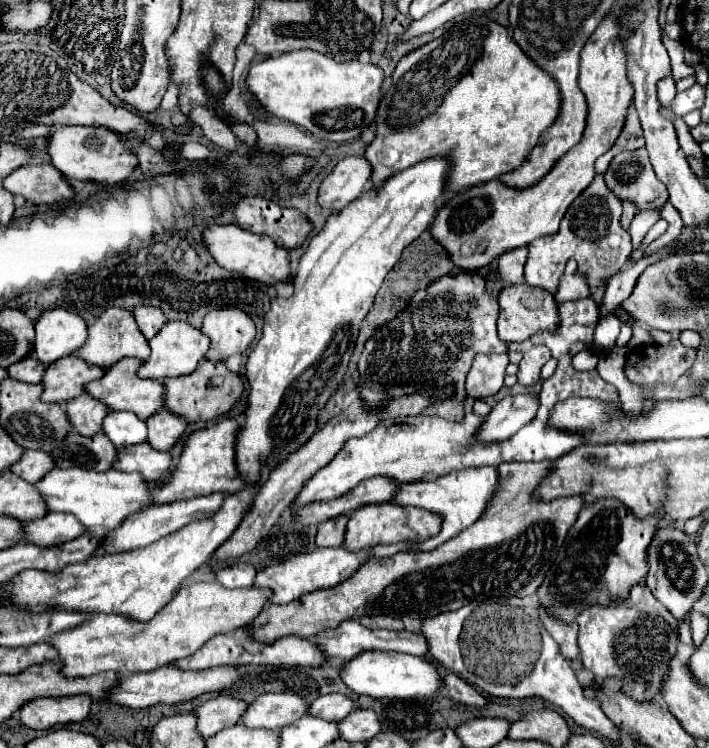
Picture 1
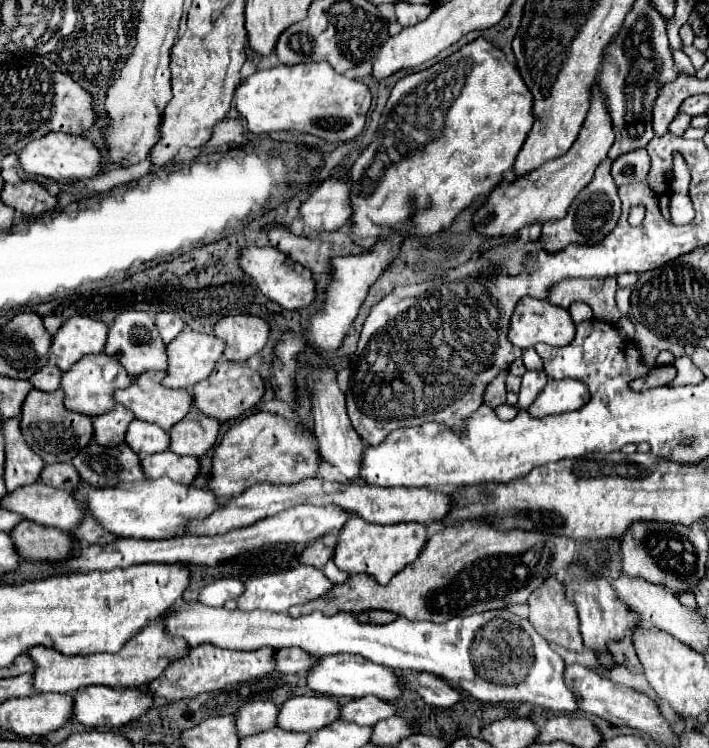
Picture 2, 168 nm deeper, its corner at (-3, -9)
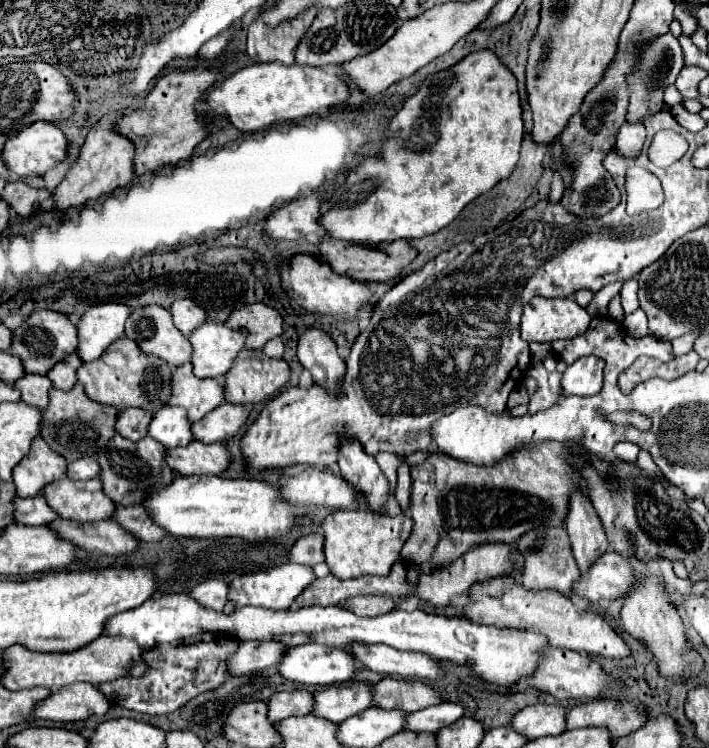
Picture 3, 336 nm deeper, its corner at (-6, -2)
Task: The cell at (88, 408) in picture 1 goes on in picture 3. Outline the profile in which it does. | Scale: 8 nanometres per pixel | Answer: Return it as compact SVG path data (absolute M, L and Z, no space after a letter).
M125 408L117 414L115 430L119 436L135 442L147 434L149 420L151 420L151 412L145 412L143 408Z

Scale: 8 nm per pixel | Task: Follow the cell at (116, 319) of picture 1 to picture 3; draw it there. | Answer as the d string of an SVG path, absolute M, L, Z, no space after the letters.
M157 304L131 312L129 320L125 322L125 338L135 340L141 352L157 356L173 366L189 362L191 358L187 336L173 326L169 310Z

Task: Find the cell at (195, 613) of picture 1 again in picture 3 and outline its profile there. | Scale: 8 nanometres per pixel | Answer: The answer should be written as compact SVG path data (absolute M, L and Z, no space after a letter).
M107 632L97 640L93 640L93 644L87 644L77 652L43 654L15 644L13 648L5 650L1 658L7 668L5 676L1 678L1 684L9 690L23 690L33 686L45 686L49 690L57 690L73 682L89 682L97 686L109 680L117 680L121 676L143 676L147 670L143 660L143 648L135 640L127 640L127 636L109 636Z

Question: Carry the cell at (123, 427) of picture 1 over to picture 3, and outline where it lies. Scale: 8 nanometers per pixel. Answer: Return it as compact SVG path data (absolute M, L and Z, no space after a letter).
M165 406L153 414L147 432L165 448L177 448L193 440L189 428L191 428L191 422L187 420L187 414L183 408Z

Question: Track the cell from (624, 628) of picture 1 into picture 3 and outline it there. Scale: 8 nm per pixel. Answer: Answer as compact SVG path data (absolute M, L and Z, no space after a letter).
M571 496L571 508L565 520L565 528L573 548L573 558L577 560L579 570L585 572L585 568L589 568L589 564L593 564L593 560L597 560L597 556L601 556L605 548L609 548L601 520L587 496Z

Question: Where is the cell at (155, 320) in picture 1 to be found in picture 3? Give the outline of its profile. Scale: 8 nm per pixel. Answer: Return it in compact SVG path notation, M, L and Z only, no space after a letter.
M177 300L171 304L169 312L173 316L175 328L185 336L189 336L193 332L193 328L201 326L207 320L205 310L201 306L197 306L193 300Z

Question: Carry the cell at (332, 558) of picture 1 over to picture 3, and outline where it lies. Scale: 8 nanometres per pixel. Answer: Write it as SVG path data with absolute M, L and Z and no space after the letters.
M283 564L277 566L273 570L267 572L257 572L257 574L243 574L239 578L235 578L229 586L229 600L235 602L237 608L241 606L265 606L265 608L273 608L273 610L287 610L291 606L291 602L313 582L317 580L313 568L305 566L305 564Z

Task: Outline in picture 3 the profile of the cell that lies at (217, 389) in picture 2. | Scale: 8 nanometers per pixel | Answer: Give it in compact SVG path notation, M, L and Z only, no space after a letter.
M243 348L233 362L233 368L225 374L225 402L229 404L257 404L279 392L289 380L289 364L285 360L267 358L261 350Z

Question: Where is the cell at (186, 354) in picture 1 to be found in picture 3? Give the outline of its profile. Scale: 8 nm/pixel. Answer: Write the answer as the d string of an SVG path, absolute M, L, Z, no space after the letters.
M205 322L189 336L193 356L193 374L201 378L221 378L245 346L245 330L229 330L225 324Z

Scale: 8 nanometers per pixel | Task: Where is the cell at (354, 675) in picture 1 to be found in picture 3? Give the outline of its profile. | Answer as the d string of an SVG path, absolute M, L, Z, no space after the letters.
M303 644L297 648L289 648L279 664L279 672L283 678L299 682L299 684L309 684L309 686L333 686L333 684L343 684L349 680L355 680L357 674L357 658L349 650L341 648L331 648L331 646L321 646L321 644Z

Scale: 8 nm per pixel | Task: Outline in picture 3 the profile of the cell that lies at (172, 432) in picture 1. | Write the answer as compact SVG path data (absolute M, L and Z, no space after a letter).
M221 404L221 408L215 408L213 412L209 412L209 416L203 416L199 422L193 424L193 440L205 444L229 440L239 432L245 420L247 420L247 412L243 406Z

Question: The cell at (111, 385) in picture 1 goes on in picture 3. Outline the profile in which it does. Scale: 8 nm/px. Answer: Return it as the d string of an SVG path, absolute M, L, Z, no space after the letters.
M181 364L173 372L169 406L179 406L187 410L191 422L201 420L207 412L223 404L223 384L215 378L197 378L191 372L191 364Z

